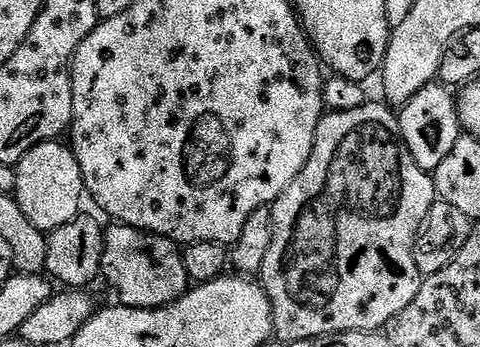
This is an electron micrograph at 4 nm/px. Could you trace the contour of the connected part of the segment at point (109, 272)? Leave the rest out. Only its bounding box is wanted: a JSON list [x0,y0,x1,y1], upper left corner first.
[101,224,191,310]

